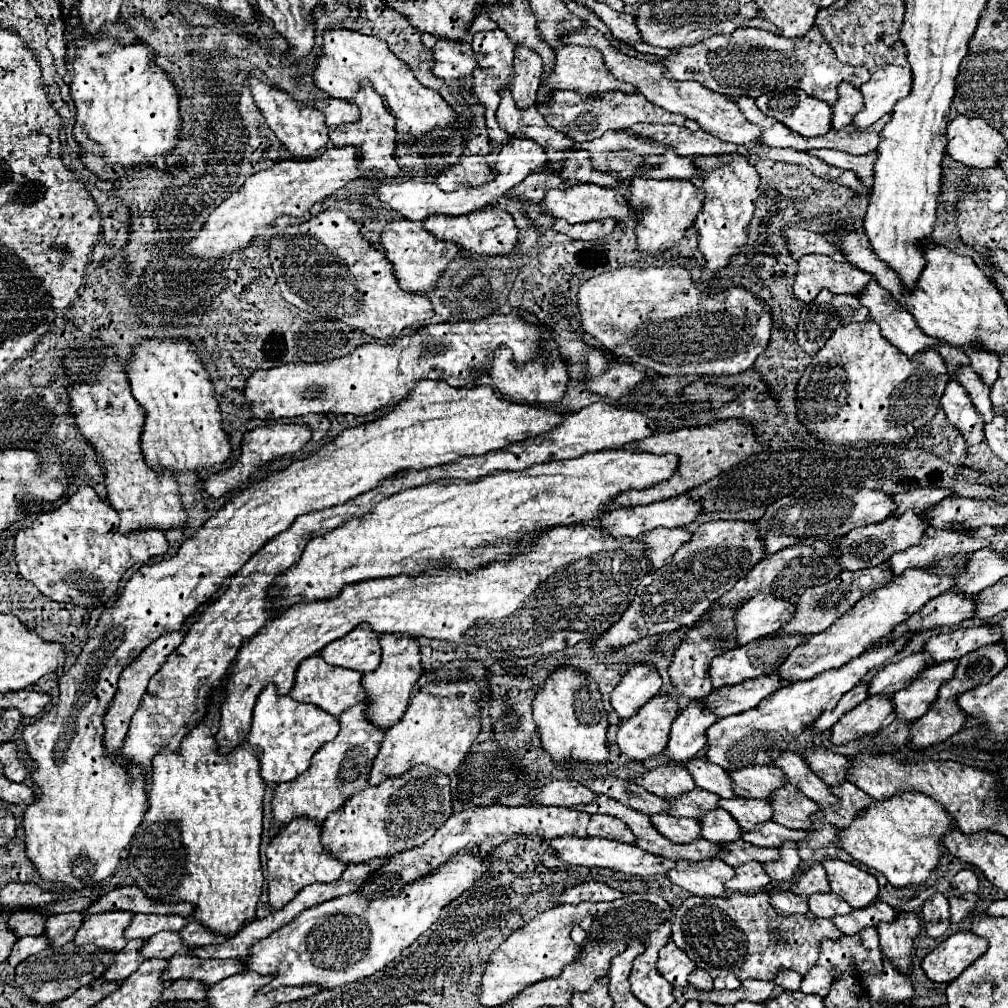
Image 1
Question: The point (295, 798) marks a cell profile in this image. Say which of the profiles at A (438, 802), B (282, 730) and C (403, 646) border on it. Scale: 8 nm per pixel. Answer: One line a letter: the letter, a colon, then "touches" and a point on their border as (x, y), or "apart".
A: touches (342, 804)
B: touches (314, 754)
C: touches (371, 720)

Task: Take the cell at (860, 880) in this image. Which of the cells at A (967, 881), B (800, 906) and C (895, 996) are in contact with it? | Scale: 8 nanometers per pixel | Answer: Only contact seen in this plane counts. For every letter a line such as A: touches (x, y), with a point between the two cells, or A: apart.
A: apart
B: apart
C: apart

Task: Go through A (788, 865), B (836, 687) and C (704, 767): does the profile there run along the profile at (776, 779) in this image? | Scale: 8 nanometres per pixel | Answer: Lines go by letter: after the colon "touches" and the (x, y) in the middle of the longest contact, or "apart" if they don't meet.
A: apart
B: touches (749, 765)
C: touches (731, 784)

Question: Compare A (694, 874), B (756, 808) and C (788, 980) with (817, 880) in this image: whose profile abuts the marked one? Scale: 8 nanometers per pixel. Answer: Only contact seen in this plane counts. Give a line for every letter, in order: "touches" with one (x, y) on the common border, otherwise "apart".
A: apart
B: apart
C: apart

